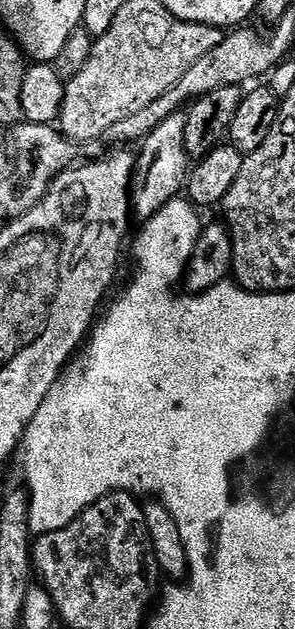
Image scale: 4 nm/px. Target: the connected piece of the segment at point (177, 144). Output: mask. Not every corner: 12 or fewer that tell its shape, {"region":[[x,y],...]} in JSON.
{"region":[[185,111],[141,141],[130,206],[151,220],[179,199],[192,161]]}

